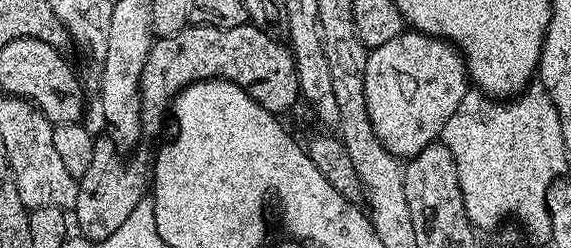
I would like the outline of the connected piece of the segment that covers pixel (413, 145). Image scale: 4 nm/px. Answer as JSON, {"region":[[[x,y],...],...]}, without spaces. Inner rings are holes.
{"region":[[[404,31],[396,35],[396,39],[388,39],[388,43],[367,56],[366,68],[366,106],[370,122],[383,147],[399,159],[414,157],[424,151],[424,147],[435,144],[441,138],[444,123],[452,119],[468,88],[466,58],[458,46],[417,31]]]}

